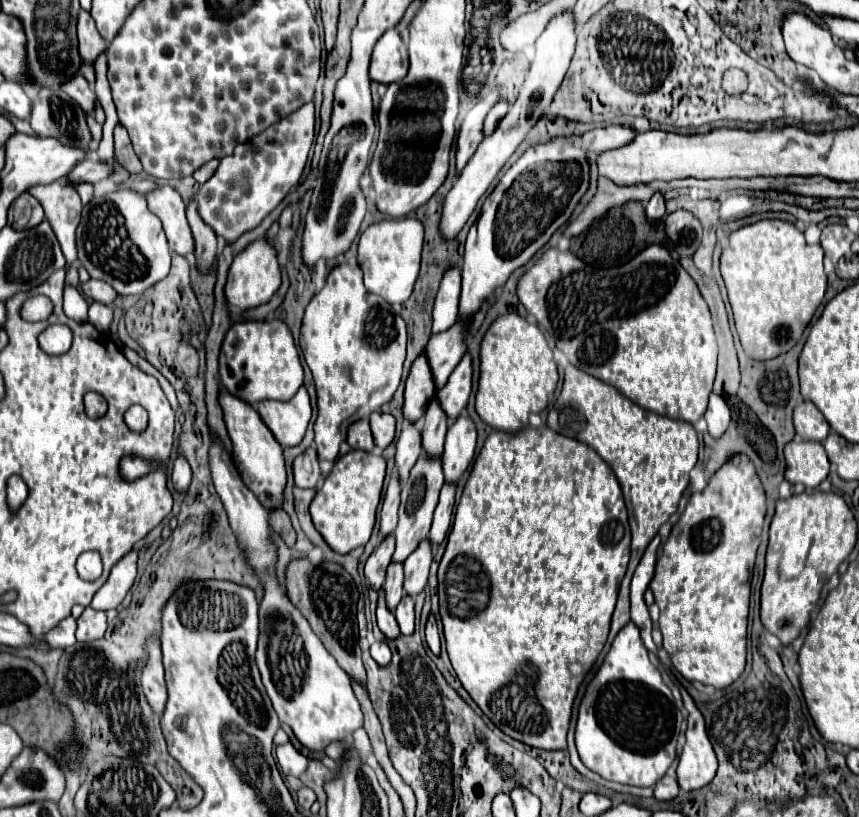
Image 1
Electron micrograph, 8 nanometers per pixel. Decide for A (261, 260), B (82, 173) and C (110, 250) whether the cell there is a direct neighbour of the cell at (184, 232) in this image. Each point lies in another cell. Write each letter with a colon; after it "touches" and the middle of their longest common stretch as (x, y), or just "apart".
A: apart
B: apart
C: touches (160, 222)

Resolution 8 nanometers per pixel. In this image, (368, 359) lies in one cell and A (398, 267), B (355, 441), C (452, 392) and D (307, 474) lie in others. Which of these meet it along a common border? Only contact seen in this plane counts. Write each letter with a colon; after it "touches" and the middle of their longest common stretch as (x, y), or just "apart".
A: touches (366, 287)
B: touches (350, 425)
C: apart
D: touches (316, 451)

